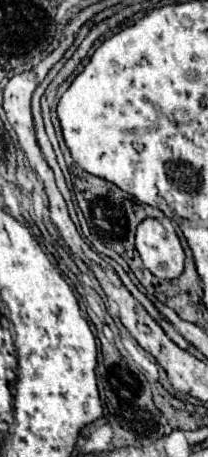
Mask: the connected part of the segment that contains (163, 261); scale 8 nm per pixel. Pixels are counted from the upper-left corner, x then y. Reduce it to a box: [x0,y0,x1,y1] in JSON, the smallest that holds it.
[135,218,185,280]

